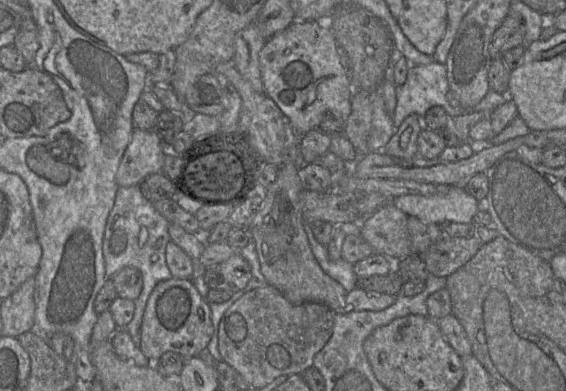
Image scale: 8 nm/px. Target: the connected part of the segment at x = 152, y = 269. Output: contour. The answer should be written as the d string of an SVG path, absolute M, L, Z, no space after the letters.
M139 185L118 188L105 227L103 256L107 279L125 267L135 267L142 274L142 292L134 300L134 316L126 326L134 343L139 347L143 315L150 293L160 281L173 277L166 263L166 246L171 241L168 227L169 222L155 209L154 204L144 197Z

